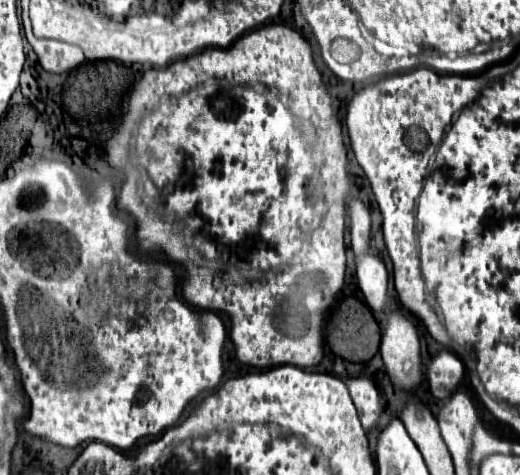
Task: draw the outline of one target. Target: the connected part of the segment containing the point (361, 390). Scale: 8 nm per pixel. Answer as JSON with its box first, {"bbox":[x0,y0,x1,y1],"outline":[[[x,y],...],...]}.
{"bbox":[346,379,382,431],"outline":[[[350,379],[346,381],[348,389],[350,389],[350,395],[352,395],[352,401],[358,409],[358,417],[362,421],[362,427],[366,431],[374,429],[378,419],[380,419],[380,413],[382,413],[382,405],[380,405],[380,397],[378,397],[378,391],[374,387],[374,383],[370,379]]]}

